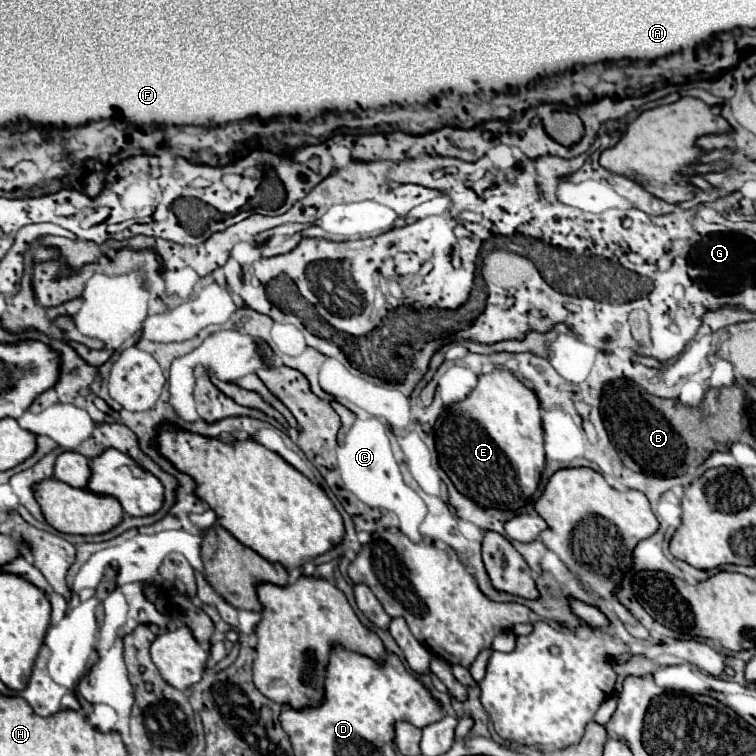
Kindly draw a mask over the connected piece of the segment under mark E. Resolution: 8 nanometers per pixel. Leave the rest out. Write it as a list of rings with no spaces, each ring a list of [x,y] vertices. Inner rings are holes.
[[[495,369],[489,375],[481,375],[471,395],[451,407],[447,407],[435,423],[435,449],[439,465],[453,481],[455,489],[481,505],[483,509],[521,511],[539,487],[545,469],[543,429],[541,429],[541,405],[535,393],[525,387],[515,375],[505,369]]]

